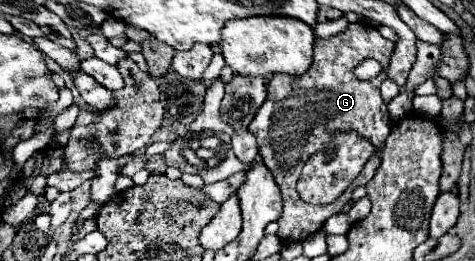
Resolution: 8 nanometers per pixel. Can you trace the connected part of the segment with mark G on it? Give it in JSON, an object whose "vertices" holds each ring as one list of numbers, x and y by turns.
{"vertices":[[350,24,348,30,334,34,326,40,316,38,314,42,314,62,310,70,302,76,288,76,288,74,274,74,268,82,268,98,260,106,258,114,250,122,250,132,258,138,258,146,262,146,262,160,266,168,272,172,274,180,278,182,284,198,284,212,278,218,280,230,278,236,286,242,302,242,314,232,318,232,324,222,342,212,346,202,352,196,352,190,356,186,368,184,378,166,380,156,374,154,366,168,360,172,360,176,354,180,354,186,350,186,336,202,326,206,312,206,300,200,296,192,296,180,302,170,302,166,308,162,308,158,316,150,328,150,330,140,338,132,350,132,356,130,362,138,370,138,370,142,382,150,386,144,386,138,392,130,392,120,388,116,388,108,380,96,380,84,386,80,386,70,382,70,372,80,358,80,354,76,354,68,368,58,378,60,384,68,390,62,390,56,394,52,394,42,380,36,380,32,374,26,368,24]]}

